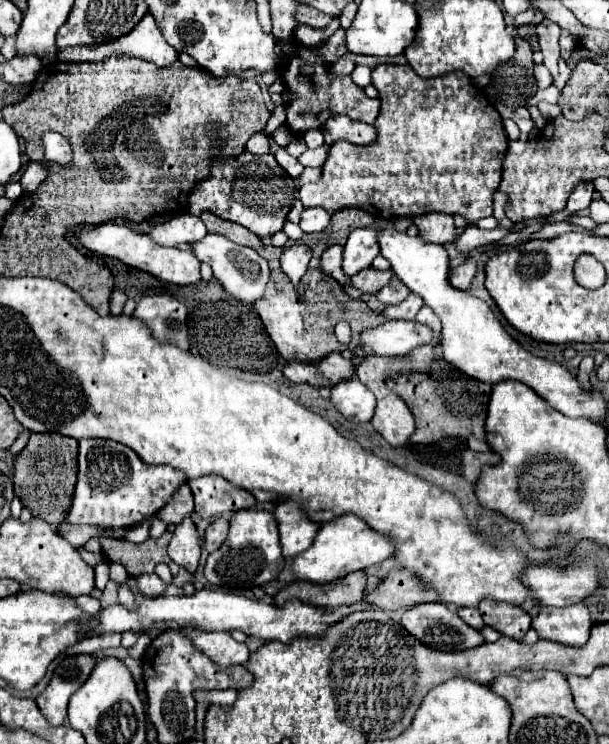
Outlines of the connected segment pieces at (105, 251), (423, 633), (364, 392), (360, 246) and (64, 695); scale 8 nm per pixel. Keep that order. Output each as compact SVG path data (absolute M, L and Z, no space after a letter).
M107 222L107 224L99 224L93 228L81 228L77 230L77 236L81 240L81 244L93 252L99 252L103 256L111 256L121 260L127 266L139 268L149 272L151 276L169 282L169 284L197 284L201 280L199 276L199 266L201 262L197 260L197 256L193 252L185 252L179 248L165 248L155 244L153 240L149 240L149 236L133 232L131 228L123 226L123 224L115 224L115 222Z
M419 604L409 608L407 612L403 612L401 616L401 626L413 636L417 638L421 644L439 650L439 652L457 652L457 650L469 650L475 648L479 644L483 644L483 638L477 630L471 630L471 626L467 626L457 612L449 610L443 604Z
M357 374L331 388L331 402L351 422L371 422L375 412L375 396L359 382Z
M375 220L371 226L357 228L349 234L343 252L343 272L347 276L357 274L359 270L371 266L373 258L379 254L379 242L377 242L379 230L381 222Z
M91 654L65 656L59 662L47 688L37 698L37 706L51 726L65 724L69 698L85 684L95 664L97 664L97 658Z

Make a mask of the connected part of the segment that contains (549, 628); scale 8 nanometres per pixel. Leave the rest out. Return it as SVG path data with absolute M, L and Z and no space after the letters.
M575 604L575 606L567 606L567 608L545 606L533 618L531 626L537 630L539 638L543 638L543 640L581 648L589 640L593 622L591 622L591 614L589 614L587 606Z

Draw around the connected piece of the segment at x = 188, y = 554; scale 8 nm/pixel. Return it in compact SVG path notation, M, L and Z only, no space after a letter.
M185 516L175 526L173 538L167 546L167 554L175 564L179 564L187 572L195 574L199 558L201 558L201 538L197 534L197 528L195 528L191 516Z

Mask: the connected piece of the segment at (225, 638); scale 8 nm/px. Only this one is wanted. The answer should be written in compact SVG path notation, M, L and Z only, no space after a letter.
M179 630L183 634L189 634L193 642L201 650L207 650L211 654L213 662L219 662L221 666L229 666L235 662L247 662L249 660L249 650L245 644L235 642L229 632L215 632L215 634L191 634L191 630Z

